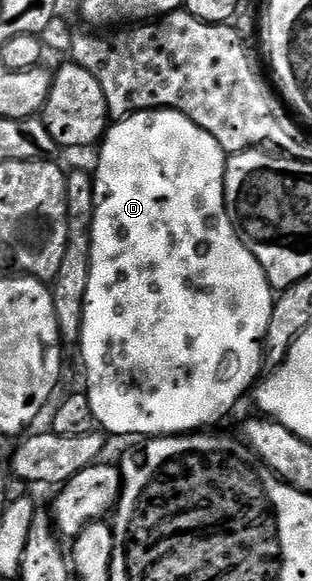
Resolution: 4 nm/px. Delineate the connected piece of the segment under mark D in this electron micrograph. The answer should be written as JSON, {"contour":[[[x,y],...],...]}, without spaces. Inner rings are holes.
{"contour":[[[140,110],[128,118],[115,121],[107,129],[100,149],[98,171],[95,169],[92,177],[94,197],[101,201],[94,207],[88,292],[84,300],[80,339],[82,366],[86,369],[87,387],[85,386],[84,393],[88,396],[88,404],[92,404],[92,416],[99,427],[103,426],[101,429],[107,435],[119,434],[122,438],[130,438],[133,434],[187,434],[213,427],[210,425],[220,421],[241,400],[242,393],[246,389],[247,393],[259,381],[263,373],[262,341],[268,332],[268,320],[272,320],[276,297],[264,268],[260,268],[260,260],[256,260],[256,256],[248,252],[226,211],[224,176],[228,156],[220,148],[220,144],[216,144],[216,140],[212,140],[212,136],[204,132],[204,128],[175,110]]]}

